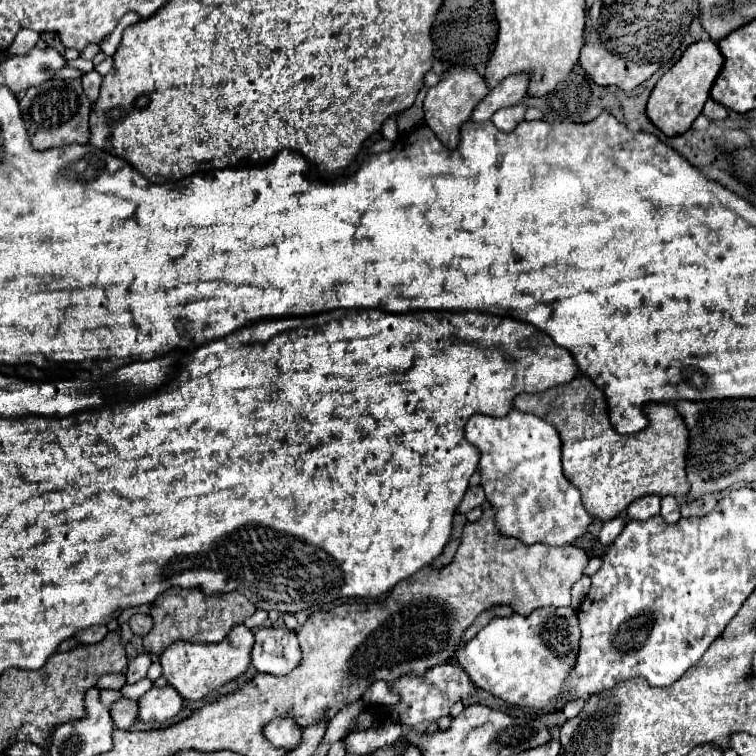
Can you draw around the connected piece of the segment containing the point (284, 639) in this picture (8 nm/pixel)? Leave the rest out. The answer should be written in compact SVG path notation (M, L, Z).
M278 627L278 629L260 629L254 633L252 665L262 673L286 675L300 663L300 647L296 633Z

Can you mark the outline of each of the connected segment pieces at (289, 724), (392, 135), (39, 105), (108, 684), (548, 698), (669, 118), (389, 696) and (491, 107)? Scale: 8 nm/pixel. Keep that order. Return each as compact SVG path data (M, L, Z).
M290 713L286 717L278 717L278 719L270 721L264 727L264 737L274 747L284 749L284 751L296 749L302 743L302 735L304 735L304 729L298 723L294 723L294 717Z
M390 117L390 119L384 121L384 125L382 125L382 135L384 135L384 139L388 139L388 141L396 141L396 137L398 137L396 117Z
M50 79L46 85L30 87L24 95L20 95L20 111L24 125L28 129L28 137L34 149L46 151L54 147L66 147L72 143L88 143L88 115L92 101L84 95L80 79Z
M106 673L98 679L98 689L120 689L124 685L124 673Z
M544 607L528 617L494 617L458 653L456 661L478 689L492 693L512 705L546 707L558 701L558 693L578 653L580 629L572 607Z
M698 41L690 45L680 61L656 83L656 87L650 93L650 101L646 107L648 119L666 135L676 137L690 129L694 119L700 115L706 99L710 97L710 87L714 79L720 73L720 67L724 63L724 57L714 41Z
M376 681L372 687L366 689L366 693L362 695L362 701L368 707L374 707L374 705L394 705L398 701L398 697L388 691L388 683Z
M522 73L522 75L512 75L512 77L506 77L500 85L496 85L480 103L478 107L474 109L472 113L472 121L474 123L484 123L488 121L498 109L502 107L512 107L514 103L520 103L524 97L526 97L526 81L528 77Z

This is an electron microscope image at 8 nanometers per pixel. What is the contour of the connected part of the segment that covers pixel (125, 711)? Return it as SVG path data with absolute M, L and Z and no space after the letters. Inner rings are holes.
M122 697L122 699L118 699L118 701L110 707L110 715L114 717L114 725L116 725L118 729L128 729L128 727L136 721L138 703Z

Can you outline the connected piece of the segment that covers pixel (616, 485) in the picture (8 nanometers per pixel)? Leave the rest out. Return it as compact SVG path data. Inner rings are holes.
M576 375L570 383L538 395L516 395L514 409L538 415L558 429L562 439L564 475L580 489L582 505L596 519L610 521L624 513L634 499L650 493L682 499L690 489L684 471L688 431L670 403L644 405L648 425L634 435L620 435L610 423L606 395L590 377Z

